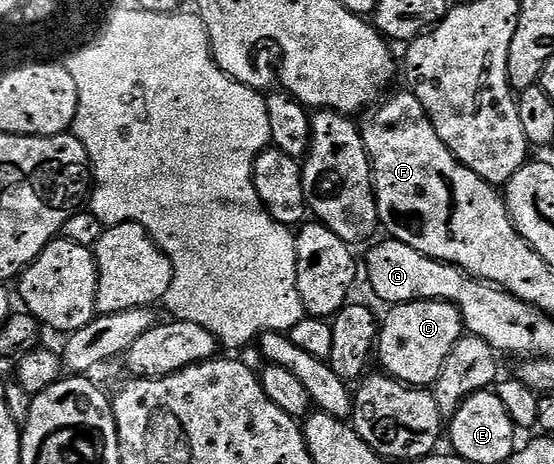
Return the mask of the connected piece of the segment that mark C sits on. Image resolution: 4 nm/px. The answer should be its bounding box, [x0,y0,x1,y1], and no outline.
[377,300,465,388]

